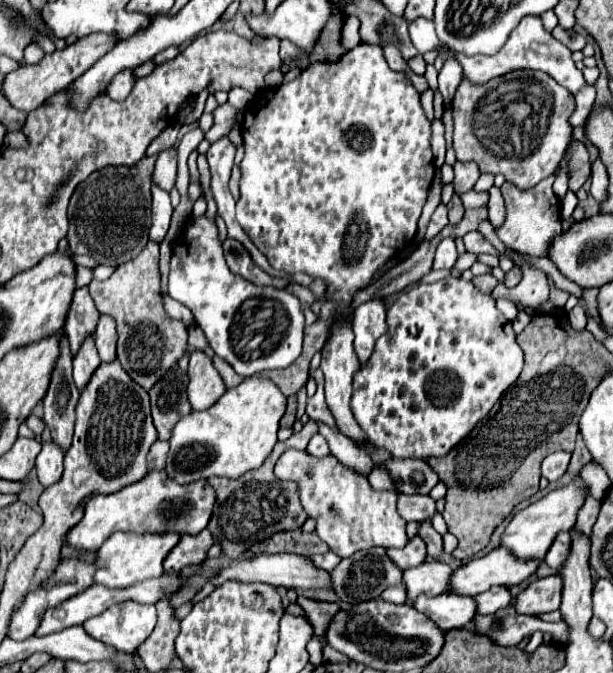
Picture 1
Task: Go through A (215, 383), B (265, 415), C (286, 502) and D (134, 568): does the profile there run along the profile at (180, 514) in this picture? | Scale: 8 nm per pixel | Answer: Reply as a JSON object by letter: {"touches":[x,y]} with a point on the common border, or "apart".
{"A":"apart","B":{"touches":[180,483]},"C":{"touches":[214,501]},"D":{"touches":[139,533]}}

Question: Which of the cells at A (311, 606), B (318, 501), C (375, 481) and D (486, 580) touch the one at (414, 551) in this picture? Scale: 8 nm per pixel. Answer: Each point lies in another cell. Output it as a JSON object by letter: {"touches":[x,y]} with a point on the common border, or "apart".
{"A":"apart","B":{"touches":[398,547]},"C":"apart","D":"apart"}

